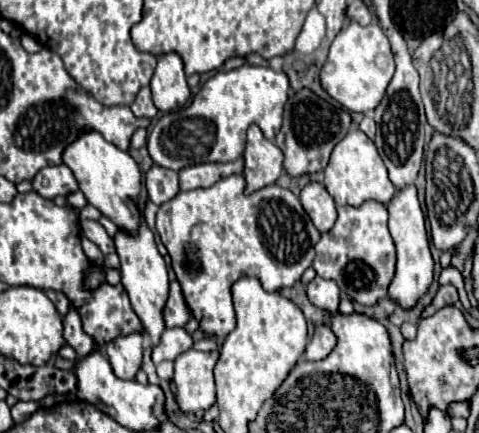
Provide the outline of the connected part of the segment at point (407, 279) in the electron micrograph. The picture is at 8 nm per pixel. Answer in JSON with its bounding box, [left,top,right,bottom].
[387,184,433,308]

